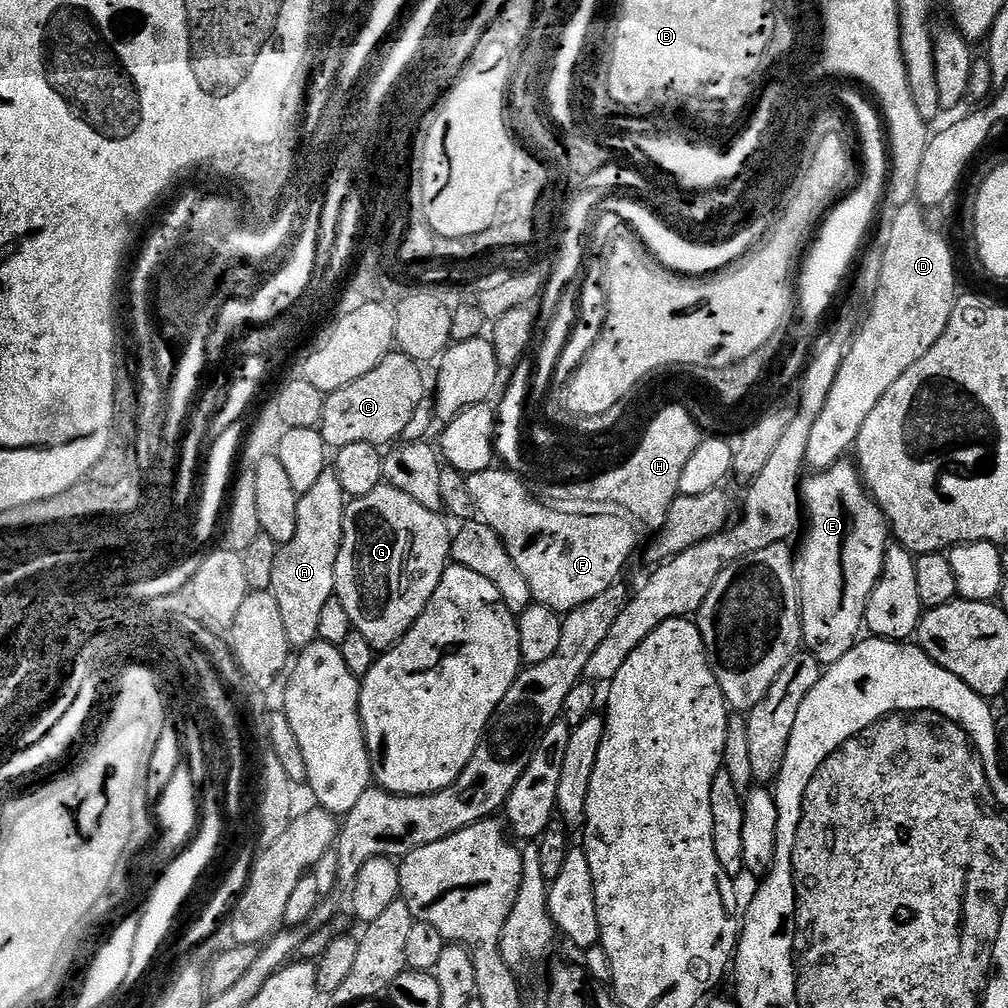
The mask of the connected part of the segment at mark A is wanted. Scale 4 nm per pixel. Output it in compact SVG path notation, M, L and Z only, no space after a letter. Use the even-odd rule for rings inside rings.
M334 470L324 471L311 490L299 493L298 526L294 526L294 538L290 538L290 542L282 545L276 553L270 589L278 604L278 611L282 614L282 627L286 630L289 649L299 650L307 644L316 643L318 617L326 607L326 602L334 599L345 503L342 482L338 482Z

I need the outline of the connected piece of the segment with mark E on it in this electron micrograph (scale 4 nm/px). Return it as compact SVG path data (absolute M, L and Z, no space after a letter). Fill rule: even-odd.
M852 462L835 464L824 472L812 472L802 484L802 508L806 513L806 531L803 533L803 536L805 536L804 541L800 544L800 552L798 548L794 556L796 586L798 589L798 599L800 601L800 625L804 631L802 644L811 656L820 660L821 665L827 666L841 660L858 642L858 637L861 635L859 632L862 632L864 628L864 607L868 604L868 598L874 590L874 586L880 580L880 575L884 569L884 556L888 553L890 547L890 529L888 527L888 520L884 517L884 511L876 505L875 500L872 498L872 493L864 487L864 482L860 479L857 465Z

